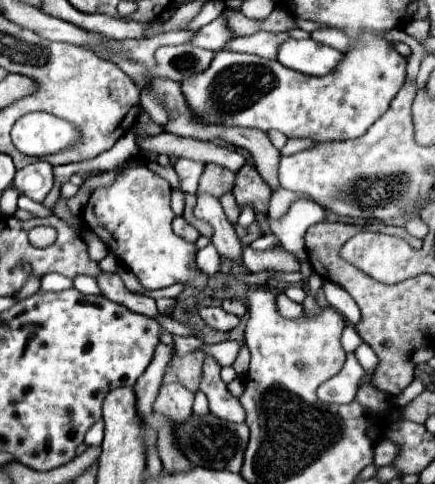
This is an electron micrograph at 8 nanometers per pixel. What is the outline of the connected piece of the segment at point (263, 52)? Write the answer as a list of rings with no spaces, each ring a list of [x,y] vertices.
[[[254,33],[250,37],[234,37],[224,49],[236,51],[236,53],[252,53],[266,59],[276,59],[276,49],[286,39],[288,39],[288,33]]]

